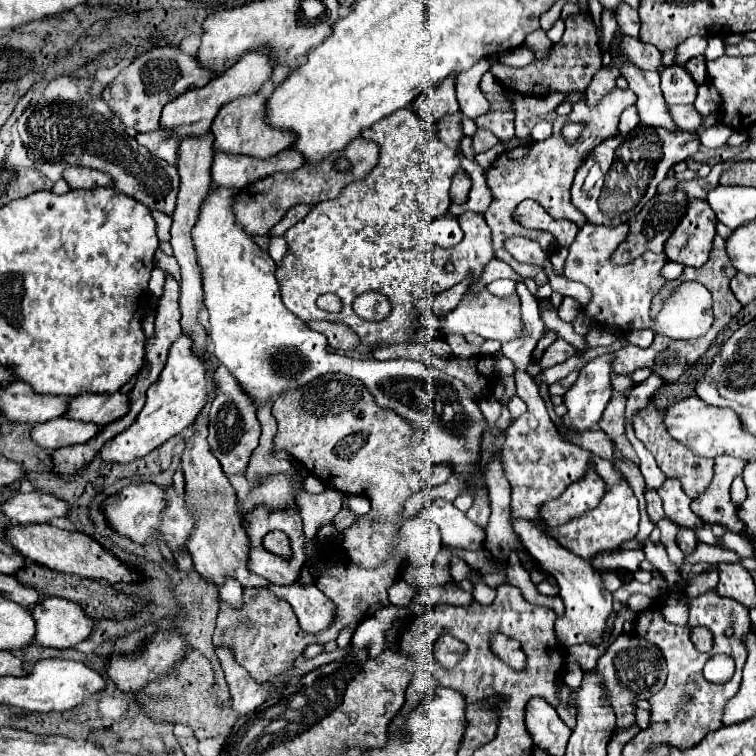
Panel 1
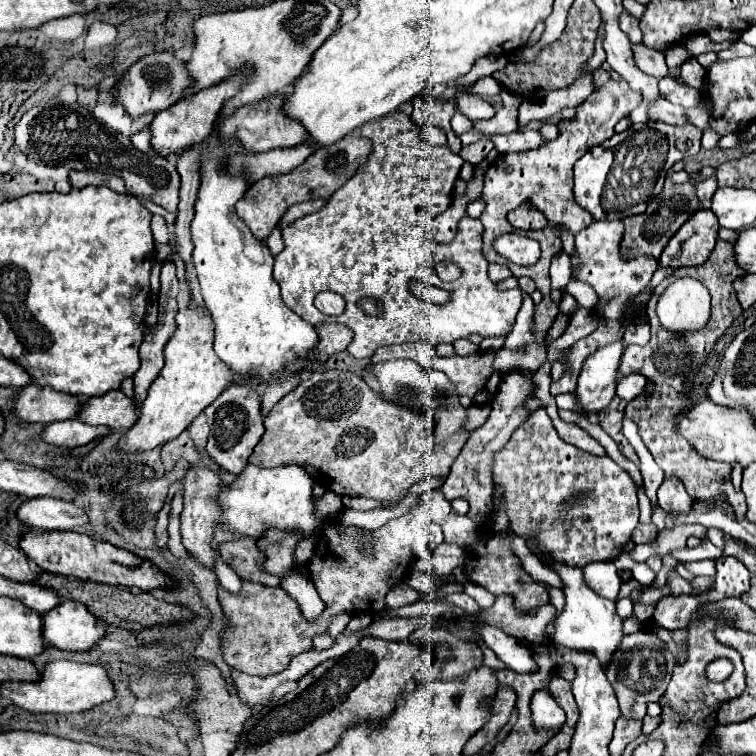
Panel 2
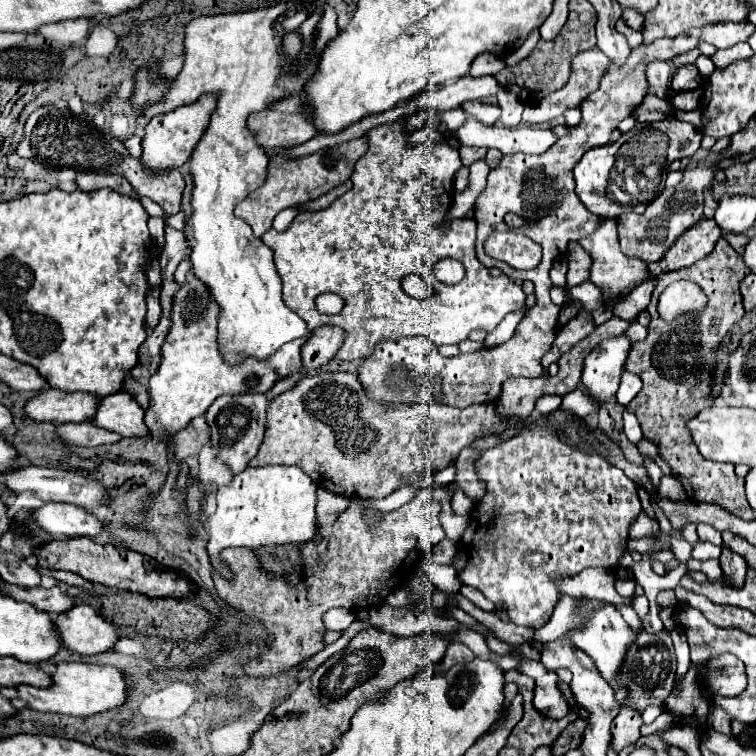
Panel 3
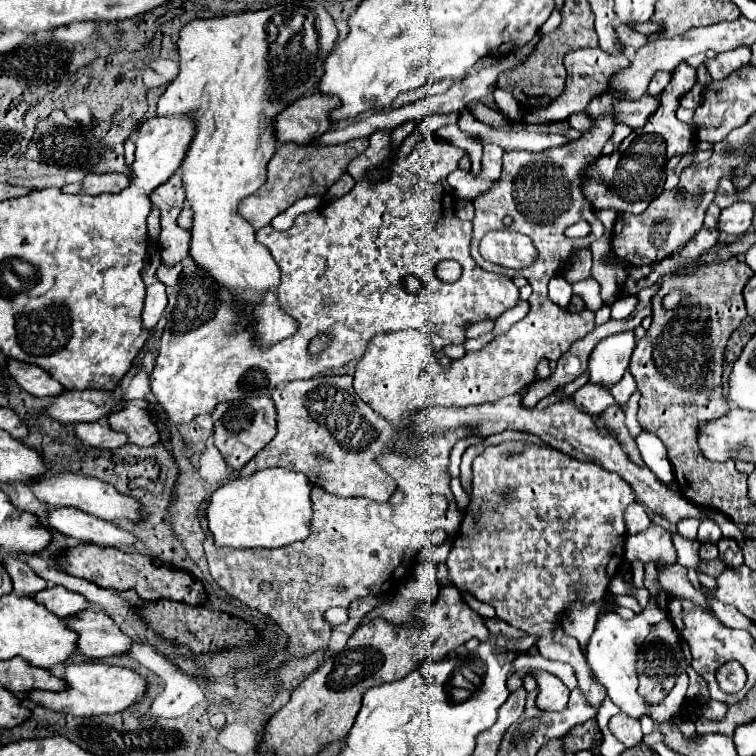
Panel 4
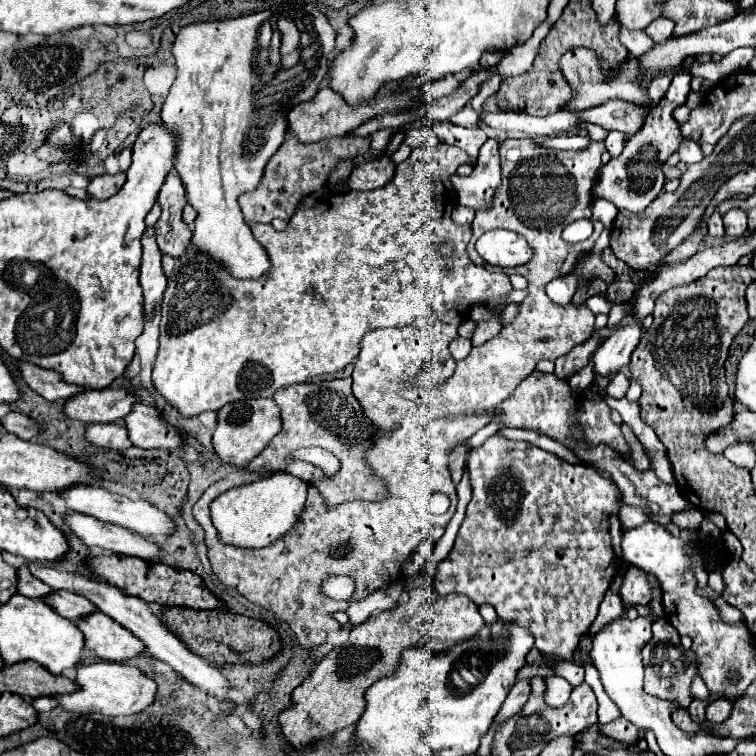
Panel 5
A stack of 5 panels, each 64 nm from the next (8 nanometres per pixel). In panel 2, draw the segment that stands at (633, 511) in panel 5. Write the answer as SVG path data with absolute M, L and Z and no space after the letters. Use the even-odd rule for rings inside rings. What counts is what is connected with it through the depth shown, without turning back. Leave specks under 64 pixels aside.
M639 523L633 532L632 540L635 544L647 544L654 541L657 533L657 528L653 523Z

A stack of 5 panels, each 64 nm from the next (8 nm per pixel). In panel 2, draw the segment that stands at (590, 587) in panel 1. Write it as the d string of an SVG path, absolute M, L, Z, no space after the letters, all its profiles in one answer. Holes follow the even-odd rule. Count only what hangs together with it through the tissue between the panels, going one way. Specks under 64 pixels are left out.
M558 564L560 578L564 580L564 594L566 594L566 608L562 616L556 618L556 634L554 642L568 646L568 648L578 648L592 652L600 664L606 668L618 650L618 644L622 642L624 628L622 628L622 618L616 612L616 604L612 600L596 596L584 582L582 570L580 568L570 568L566 564Z

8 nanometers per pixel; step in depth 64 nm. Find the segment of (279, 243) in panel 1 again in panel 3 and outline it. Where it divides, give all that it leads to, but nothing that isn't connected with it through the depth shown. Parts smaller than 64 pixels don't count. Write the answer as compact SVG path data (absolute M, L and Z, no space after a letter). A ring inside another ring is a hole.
M297 206L285 209L275 217L272 227L278 232L286 230L291 225L298 213Z

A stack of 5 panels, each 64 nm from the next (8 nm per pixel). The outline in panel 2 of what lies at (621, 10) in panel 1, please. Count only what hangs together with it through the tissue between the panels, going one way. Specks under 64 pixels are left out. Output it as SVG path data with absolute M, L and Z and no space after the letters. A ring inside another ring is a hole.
M622 12L622 16L620 16L620 28L622 28L622 32L626 32L626 36L630 38L632 44L640 44L642 42L642 32L638 28L638 20L634 20L630 14Z

